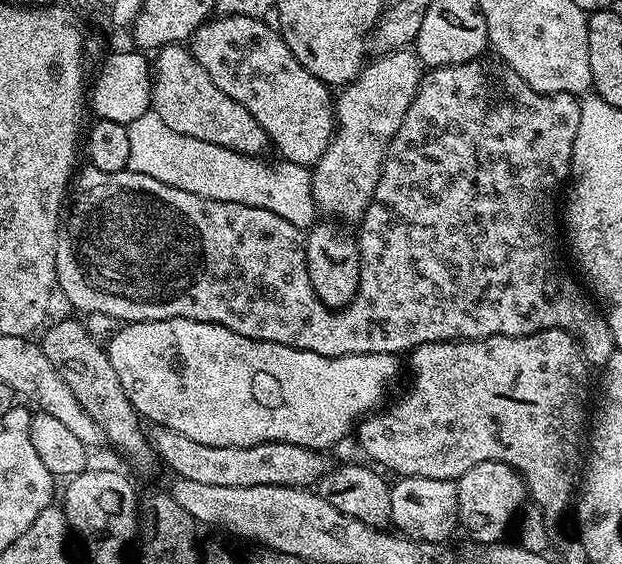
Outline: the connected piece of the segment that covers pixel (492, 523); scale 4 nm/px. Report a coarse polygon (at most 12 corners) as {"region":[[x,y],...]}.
{"region":[[476,463],[458,478],[458,515],[482,543],[528,501],[508,463]]}

